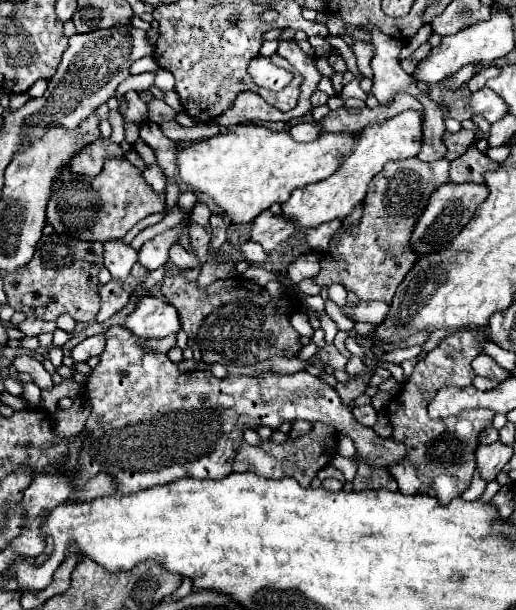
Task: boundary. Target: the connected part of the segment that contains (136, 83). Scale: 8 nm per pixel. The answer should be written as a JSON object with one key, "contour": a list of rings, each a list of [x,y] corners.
{"contour":[[[138,74],[138,76],[128,76],[122,86],[118,86],[114,98],[122,98],[128,90],[136,90],[136,92],[142,92],[142,90],[148,90],[152,84],[154,84],[154,76],[156,74]]]}

